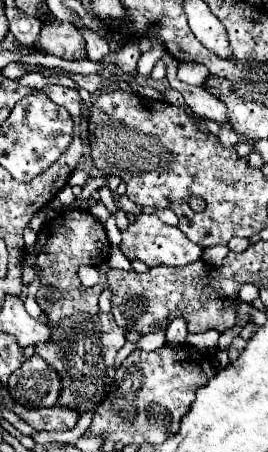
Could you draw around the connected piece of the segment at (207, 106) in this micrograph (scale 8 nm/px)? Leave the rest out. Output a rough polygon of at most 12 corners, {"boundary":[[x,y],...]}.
{"boundary":[[170,54],[166,65],[170,87],[182,93],[192,113],[222,123],[228,121],[220,99],[204,87],[182,83],[179,63]]}

